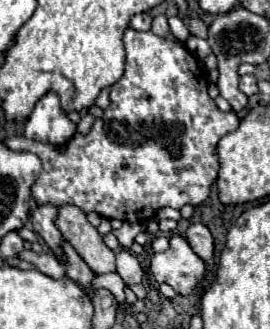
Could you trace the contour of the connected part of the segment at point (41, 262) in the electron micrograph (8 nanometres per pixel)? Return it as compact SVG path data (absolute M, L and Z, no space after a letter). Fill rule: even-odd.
M23 249L23 251L19 253L19 257L25 259L25 261L31 261L41 273L45 273L45 275L49 275L49 277L53 277L53 279L65 277L63 265L61 265L59 259L57 259L55 255L51 255L51 253L37 255L37 253L33 253L33 251L25 251L25 249Z

